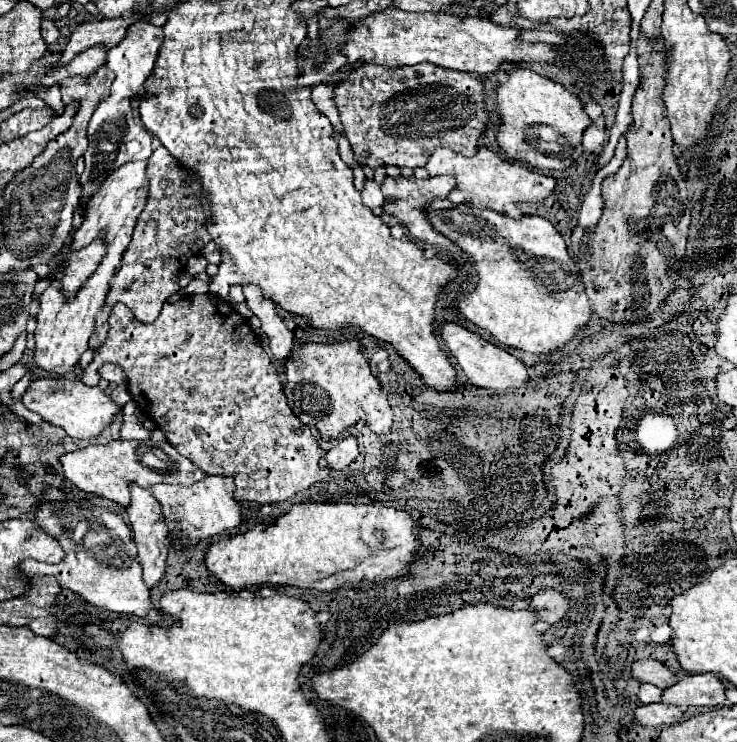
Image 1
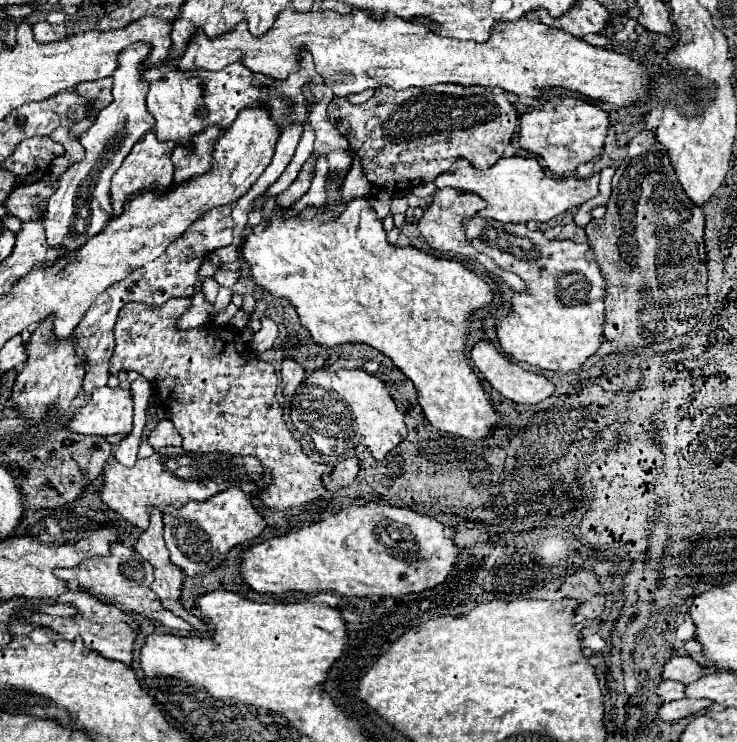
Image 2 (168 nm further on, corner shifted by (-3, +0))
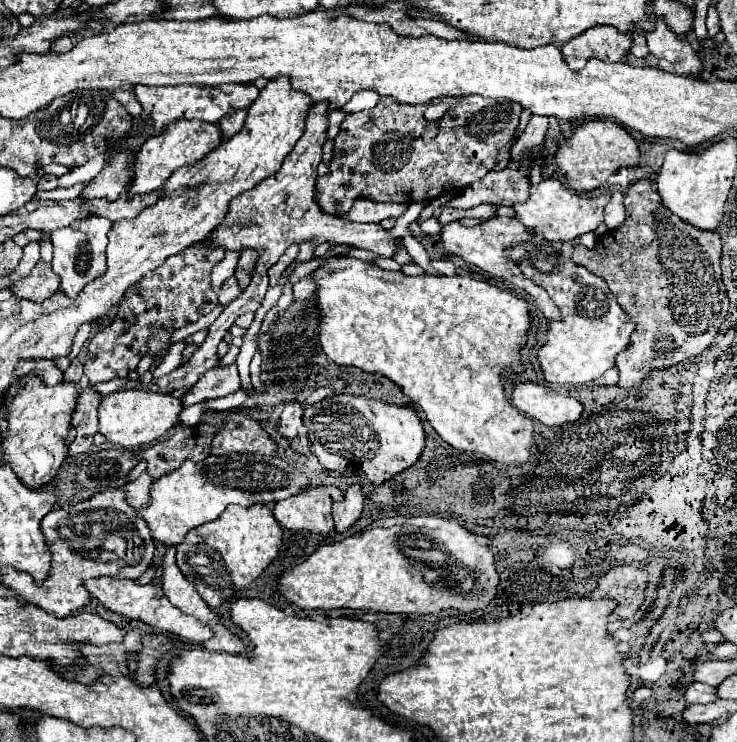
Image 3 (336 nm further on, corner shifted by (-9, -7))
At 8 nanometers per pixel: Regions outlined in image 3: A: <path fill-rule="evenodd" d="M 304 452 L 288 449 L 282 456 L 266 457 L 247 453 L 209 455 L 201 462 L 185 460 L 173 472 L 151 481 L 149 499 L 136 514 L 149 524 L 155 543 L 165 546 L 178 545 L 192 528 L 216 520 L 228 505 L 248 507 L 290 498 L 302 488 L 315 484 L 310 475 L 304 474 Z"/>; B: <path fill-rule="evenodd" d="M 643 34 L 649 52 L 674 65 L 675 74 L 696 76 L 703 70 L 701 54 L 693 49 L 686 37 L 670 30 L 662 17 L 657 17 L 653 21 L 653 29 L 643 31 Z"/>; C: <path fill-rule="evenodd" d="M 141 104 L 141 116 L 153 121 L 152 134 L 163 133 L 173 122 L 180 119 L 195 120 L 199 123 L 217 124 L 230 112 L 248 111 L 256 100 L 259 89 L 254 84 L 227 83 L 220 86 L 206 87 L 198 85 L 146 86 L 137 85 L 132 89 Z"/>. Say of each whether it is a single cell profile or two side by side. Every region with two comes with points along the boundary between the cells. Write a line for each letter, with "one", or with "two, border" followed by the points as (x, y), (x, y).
A: one
B: one
C: one

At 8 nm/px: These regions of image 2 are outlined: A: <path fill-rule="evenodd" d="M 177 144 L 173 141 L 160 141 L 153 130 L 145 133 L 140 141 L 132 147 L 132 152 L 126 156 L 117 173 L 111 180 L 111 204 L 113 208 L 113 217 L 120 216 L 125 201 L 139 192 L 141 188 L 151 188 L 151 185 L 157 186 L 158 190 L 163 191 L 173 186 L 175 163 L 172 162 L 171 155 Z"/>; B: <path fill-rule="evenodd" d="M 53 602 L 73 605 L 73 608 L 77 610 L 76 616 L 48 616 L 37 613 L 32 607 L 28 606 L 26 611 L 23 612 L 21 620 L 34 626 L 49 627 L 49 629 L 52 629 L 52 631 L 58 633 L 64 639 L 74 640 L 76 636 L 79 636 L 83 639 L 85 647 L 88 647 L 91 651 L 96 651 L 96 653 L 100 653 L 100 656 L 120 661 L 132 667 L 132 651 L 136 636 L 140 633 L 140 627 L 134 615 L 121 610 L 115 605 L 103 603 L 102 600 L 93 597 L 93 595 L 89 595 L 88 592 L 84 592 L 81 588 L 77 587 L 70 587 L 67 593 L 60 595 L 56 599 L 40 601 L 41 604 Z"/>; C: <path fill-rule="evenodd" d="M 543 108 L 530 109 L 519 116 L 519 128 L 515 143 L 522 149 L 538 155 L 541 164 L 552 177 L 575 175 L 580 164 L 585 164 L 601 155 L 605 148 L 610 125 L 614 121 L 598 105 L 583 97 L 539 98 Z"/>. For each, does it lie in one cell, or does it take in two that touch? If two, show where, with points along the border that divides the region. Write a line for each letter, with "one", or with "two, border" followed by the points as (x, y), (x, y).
A: one
B: one
C: one

